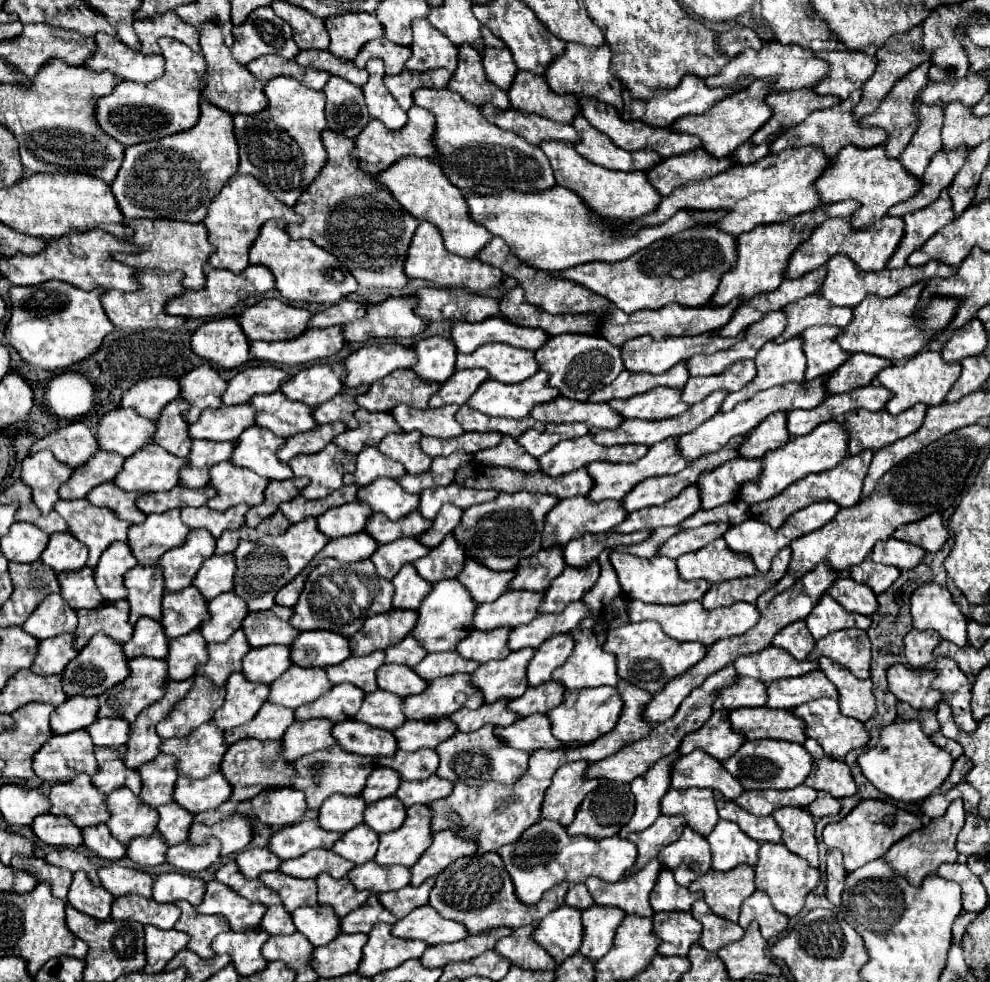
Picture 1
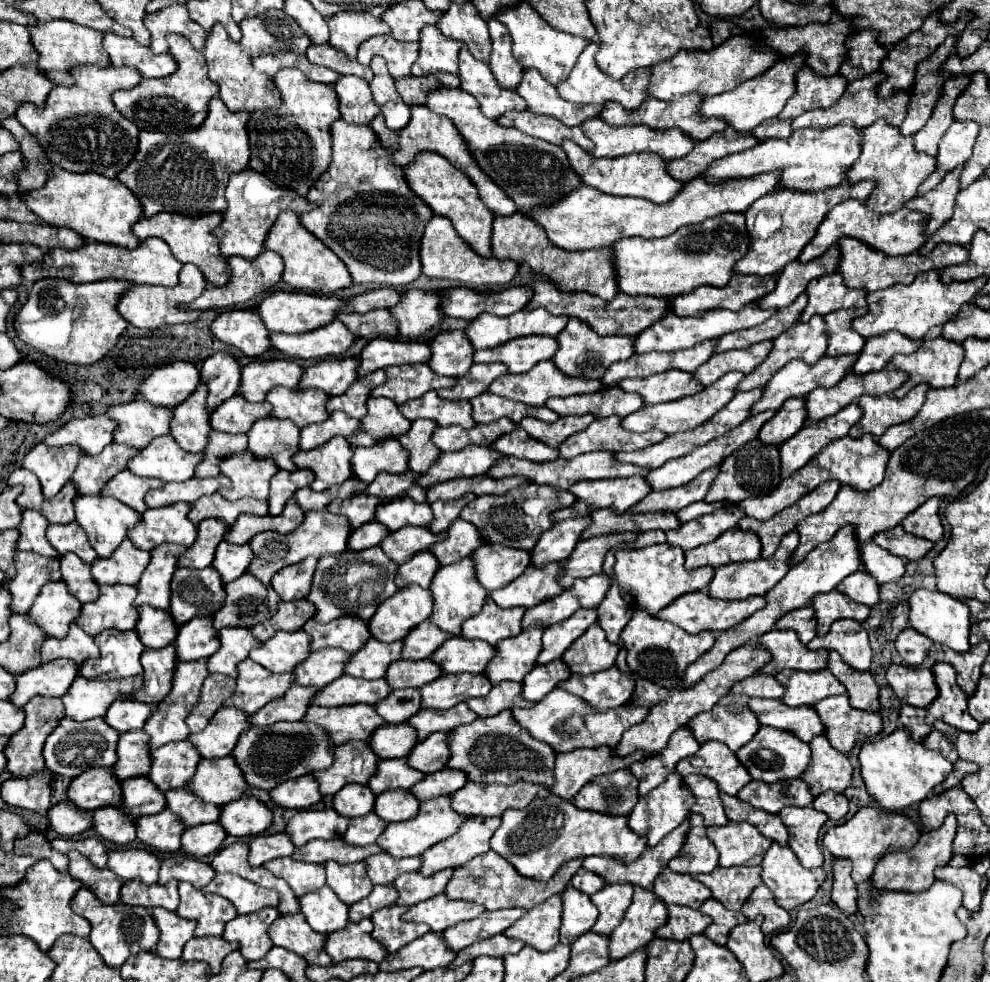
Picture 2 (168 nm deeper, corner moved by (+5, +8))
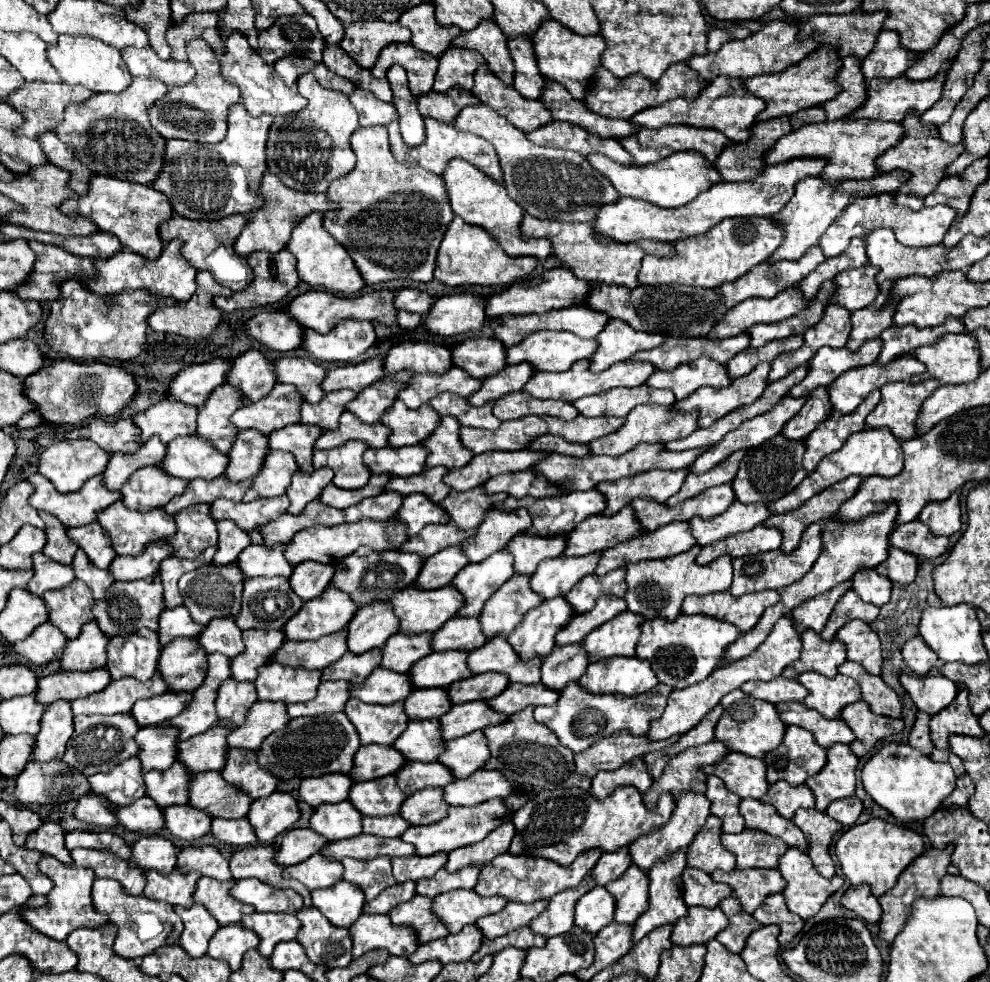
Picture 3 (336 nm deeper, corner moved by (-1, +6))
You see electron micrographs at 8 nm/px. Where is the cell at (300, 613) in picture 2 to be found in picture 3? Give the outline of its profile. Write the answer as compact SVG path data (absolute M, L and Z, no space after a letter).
M328 588L320 598L304 602L300 614L286 622L286 640L316 640L324 634L340 632L346 628L356 610L358 606L350 600L348 594L336 588Z

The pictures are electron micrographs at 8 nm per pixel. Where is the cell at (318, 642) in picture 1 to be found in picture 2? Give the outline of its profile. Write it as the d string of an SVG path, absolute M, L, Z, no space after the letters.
M342 616L328 624L308 620L304 624L304 630L312 636L312 652L332 646L356 654L372 636L368 622L358 616Z

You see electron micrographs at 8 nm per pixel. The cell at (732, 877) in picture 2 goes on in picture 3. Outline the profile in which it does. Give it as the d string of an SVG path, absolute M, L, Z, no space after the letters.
M732 870L712 872L714 882L732 886L732 894L738 898L744 912L754 912L768 894L784 890L784 878L778 870Z

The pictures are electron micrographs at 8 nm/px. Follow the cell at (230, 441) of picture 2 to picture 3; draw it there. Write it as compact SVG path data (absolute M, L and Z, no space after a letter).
M240 430L234 438L232 450L228 452L228 466L224 478L228 478L230 482L252 480L258 474L266 454L268 436L260 434L258 430Z

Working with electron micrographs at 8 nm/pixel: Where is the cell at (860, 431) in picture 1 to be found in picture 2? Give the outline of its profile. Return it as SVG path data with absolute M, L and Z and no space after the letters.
M918 384L904 398L862 396L858 404L864 410L864 416L850 428L850 436L858 438L862 434L872 434L880 438L888 426L912 420L922 408L928 388L928 384Z

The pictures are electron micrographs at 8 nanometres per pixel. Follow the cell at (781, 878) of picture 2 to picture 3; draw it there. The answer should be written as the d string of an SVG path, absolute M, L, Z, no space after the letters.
M788 848L784 856L780 856L778 870L786 880L786 888L782 892L786 906L800 918L814 916L828 896L832 896L844 884L842 876L820 876L812 866L810 856L798 848Z

